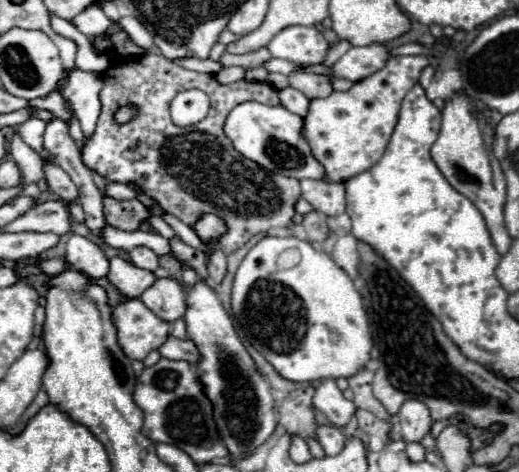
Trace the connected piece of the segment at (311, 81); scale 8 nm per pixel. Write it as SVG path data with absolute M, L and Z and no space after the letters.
M291 72L289 74L289 86L303 92L309 100L325 98L325 96L329 96L329 92L333 92L333 86L327 80L327 76L305 74L305 72Z

